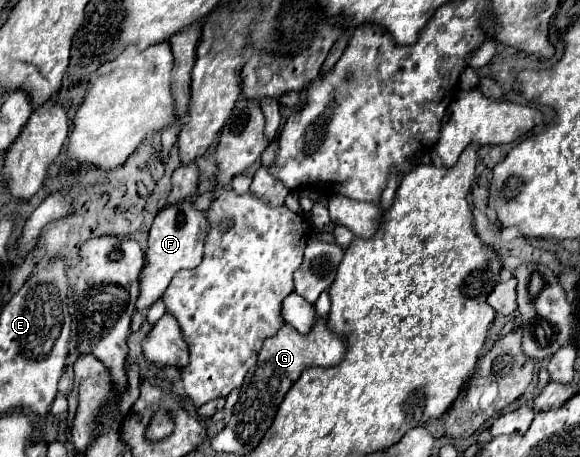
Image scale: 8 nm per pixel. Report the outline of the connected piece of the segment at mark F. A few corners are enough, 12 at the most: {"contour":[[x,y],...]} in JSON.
{"contour":[[194,197],[166,205],[148,235],[136,307],[162,297],[204,255],[208,219]]}

